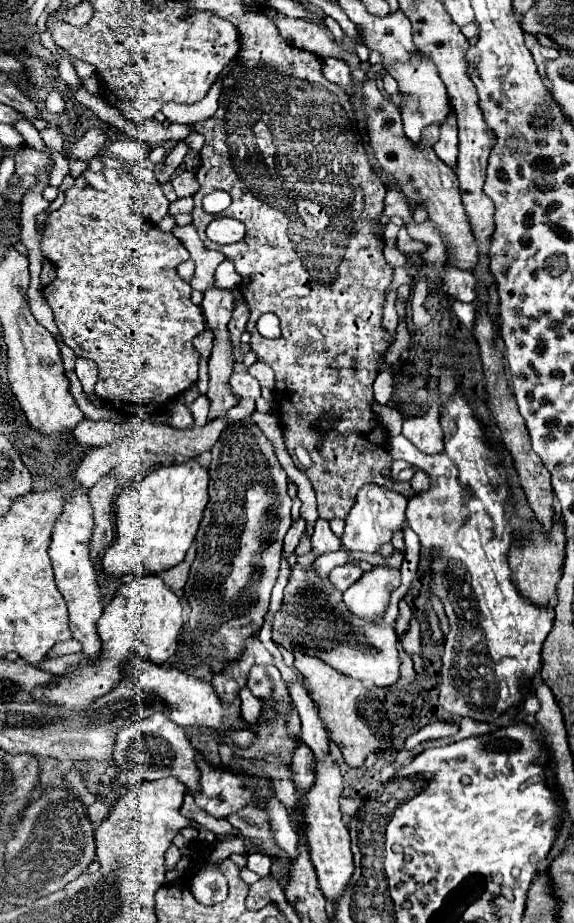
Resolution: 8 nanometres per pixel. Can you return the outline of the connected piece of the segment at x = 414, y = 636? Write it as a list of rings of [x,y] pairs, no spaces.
[[[413,618],[411,620],[411,628],[409,632],[401,638],[403,642],[403,648],[407,654],[415,654],[415,652],[421,652],[421,636],[419,636],[419,622]]]

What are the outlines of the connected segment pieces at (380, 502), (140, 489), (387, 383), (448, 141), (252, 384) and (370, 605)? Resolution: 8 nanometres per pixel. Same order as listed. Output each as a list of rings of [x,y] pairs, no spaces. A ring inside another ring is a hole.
[[[377,484],[363,486],[357,492],[355,504],[345,518],[345,530],[341,536],[343,546],[359,552],[371,552],[371,554],[377,552],[381,544],[391,540],[391,532],[395,532],[395,528],[401,528],[405,524],[405,508],[407,508],[407,498],[403,494]]]
[[[191,458],[183,464],[161,466],[151,474],[147,474],[143,480],[125,486],[117,498],[117,538],[101,558],[105,574],[109,576],[143,574],[143,572],[157,574],[161,570],[177,566],[185,558],[191,542],[195,540],[199,520],[203,518],[203,508],[207,506],[207,484],[209,484],[207,470],[201,468],[197,460]]]
[[[393,368],[383,370],[383,372],[375,378],[373,390],[375,390],[375,398],[377,398],[379,404],[387,404],[387,402],[391,400],[393,386],[395,386],[395,372],[393,372]]]
[[[451,108],[447,120],[441,124],[441,134],[439,140],[433,144],[433,152],[451,168],[457,166],[457,122],[455,122],[455,112]]]
[[[231,374],[229,378],[229,384],[231,388],[235,390],[235,394],[239,394],[241,398],[253,398],[257,400],[261,396],[261,388],[259,388],[259,382],[251,376],[251,374]]]
[[[373,566],[363,572],[363,576],[345,592],[345,604],[355,612],[355,616],[363,616],[367,620],[379,620],[379,616],[389,606],[389,596],[395,588],[399,588],[401,576],[399,570],[389,566]]]

